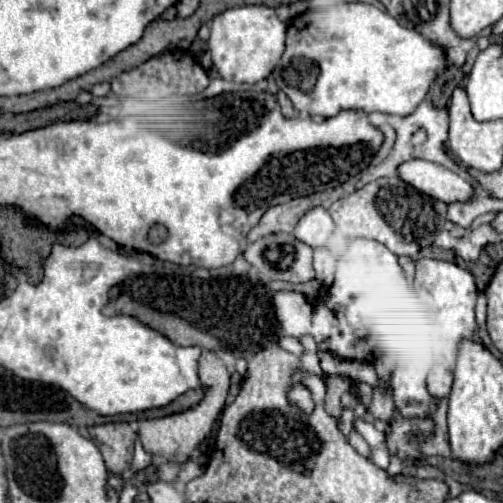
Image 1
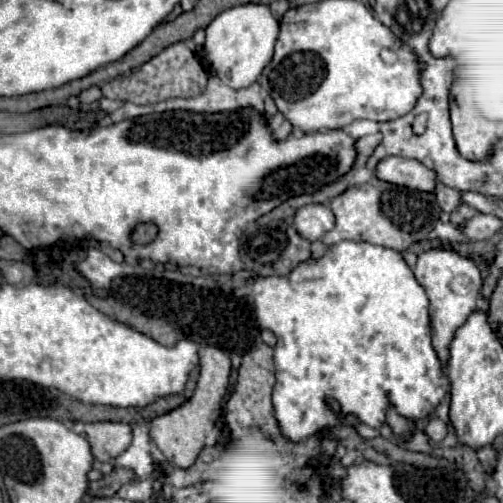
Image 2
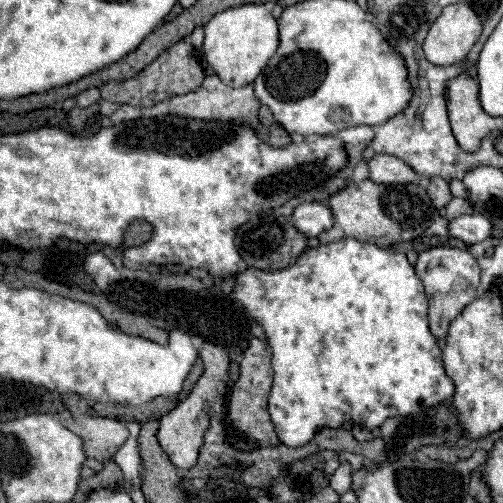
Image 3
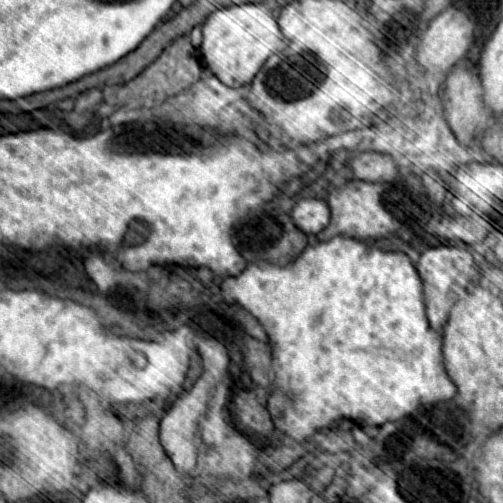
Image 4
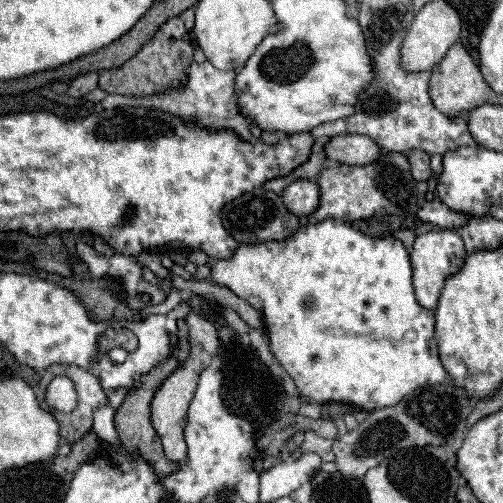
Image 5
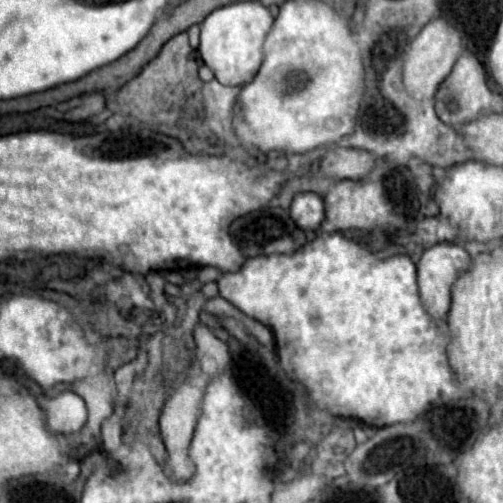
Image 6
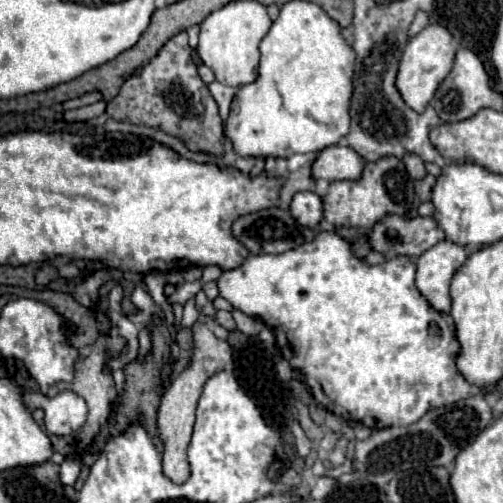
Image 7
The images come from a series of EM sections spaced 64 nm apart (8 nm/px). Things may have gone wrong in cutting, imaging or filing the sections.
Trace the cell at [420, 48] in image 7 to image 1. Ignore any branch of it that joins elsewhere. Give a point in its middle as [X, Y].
[473, 8]

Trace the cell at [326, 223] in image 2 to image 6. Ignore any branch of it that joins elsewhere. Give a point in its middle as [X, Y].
[307, 209]

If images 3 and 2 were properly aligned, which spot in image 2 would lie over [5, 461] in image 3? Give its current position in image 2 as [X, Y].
[5, 461]

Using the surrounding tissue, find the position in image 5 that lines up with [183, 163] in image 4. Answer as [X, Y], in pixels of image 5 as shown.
[176, 146]

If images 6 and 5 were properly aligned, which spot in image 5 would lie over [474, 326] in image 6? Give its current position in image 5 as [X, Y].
[465, 312]

